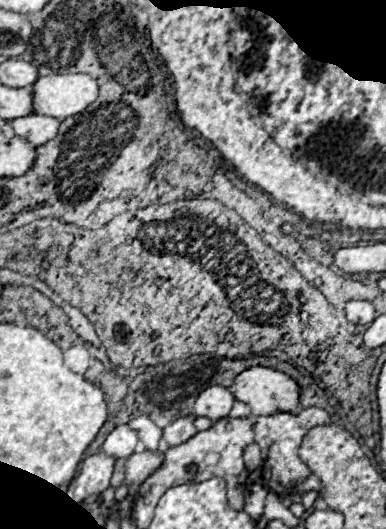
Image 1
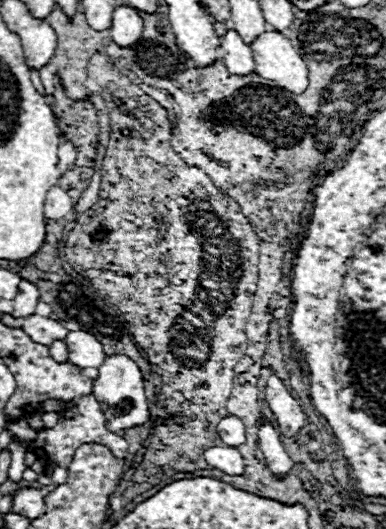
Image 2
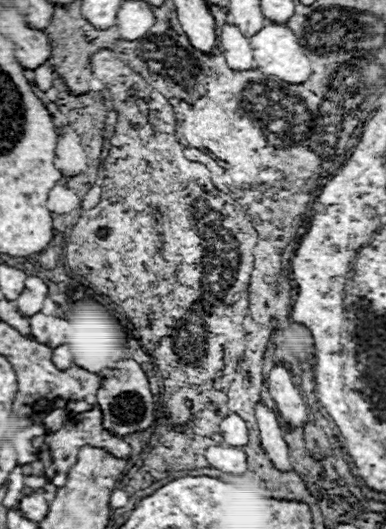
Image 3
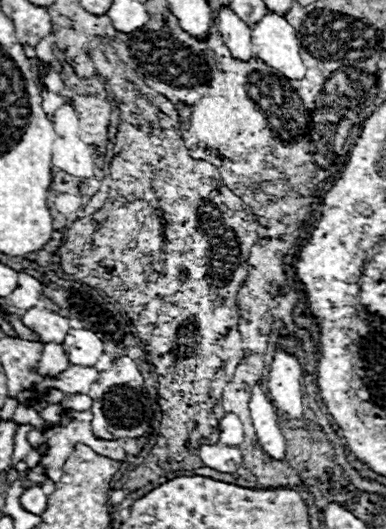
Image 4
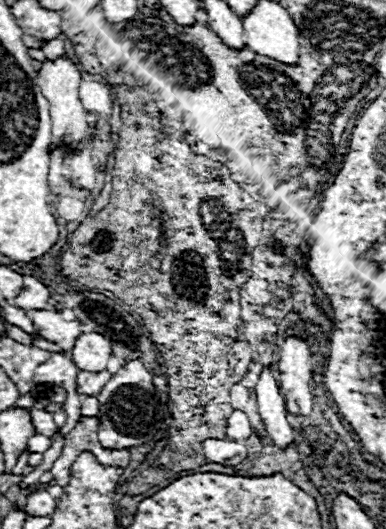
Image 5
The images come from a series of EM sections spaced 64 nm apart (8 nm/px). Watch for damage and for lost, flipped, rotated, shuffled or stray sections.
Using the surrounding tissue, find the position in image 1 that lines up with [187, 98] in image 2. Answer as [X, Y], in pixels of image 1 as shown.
[44, 191]

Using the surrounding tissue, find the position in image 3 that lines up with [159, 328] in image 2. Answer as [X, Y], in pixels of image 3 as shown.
[160, 332]

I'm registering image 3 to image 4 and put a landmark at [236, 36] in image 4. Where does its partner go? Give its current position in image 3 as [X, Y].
[234, 41]

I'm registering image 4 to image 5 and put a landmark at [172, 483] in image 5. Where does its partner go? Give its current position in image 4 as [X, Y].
[167, 480]

